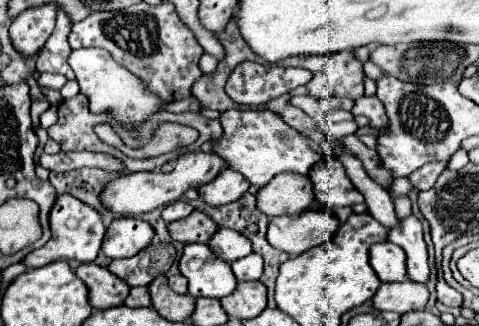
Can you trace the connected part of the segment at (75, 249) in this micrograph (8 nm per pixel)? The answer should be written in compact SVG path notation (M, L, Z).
M63 193L63 195L57 195L57 199L51 207L49 225L51 225L51 241L47 241L41 249L27 253L25 259L21 261L23 265L43 267L57 259L77 259L79 263L91 263L97 257L97 253L101 249L103 235L105 235L105 225L101 221L99 211L95 211L93 207L89 207L87 203L79 201L73 195Z

